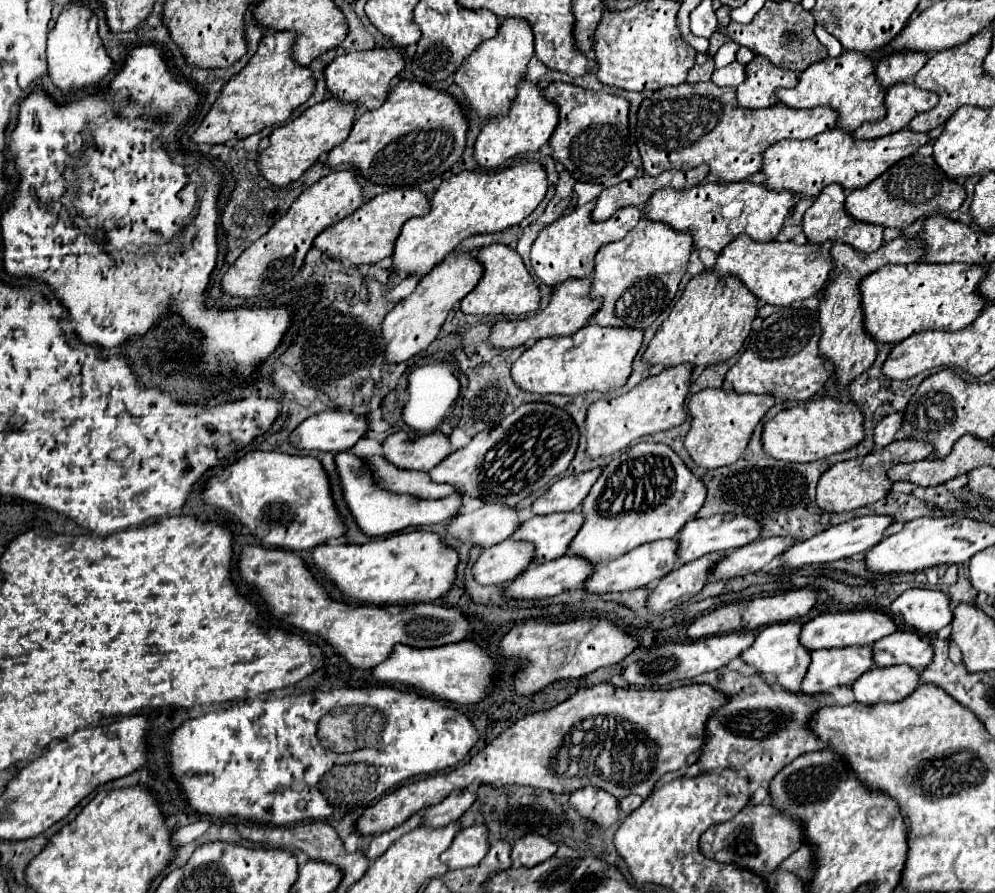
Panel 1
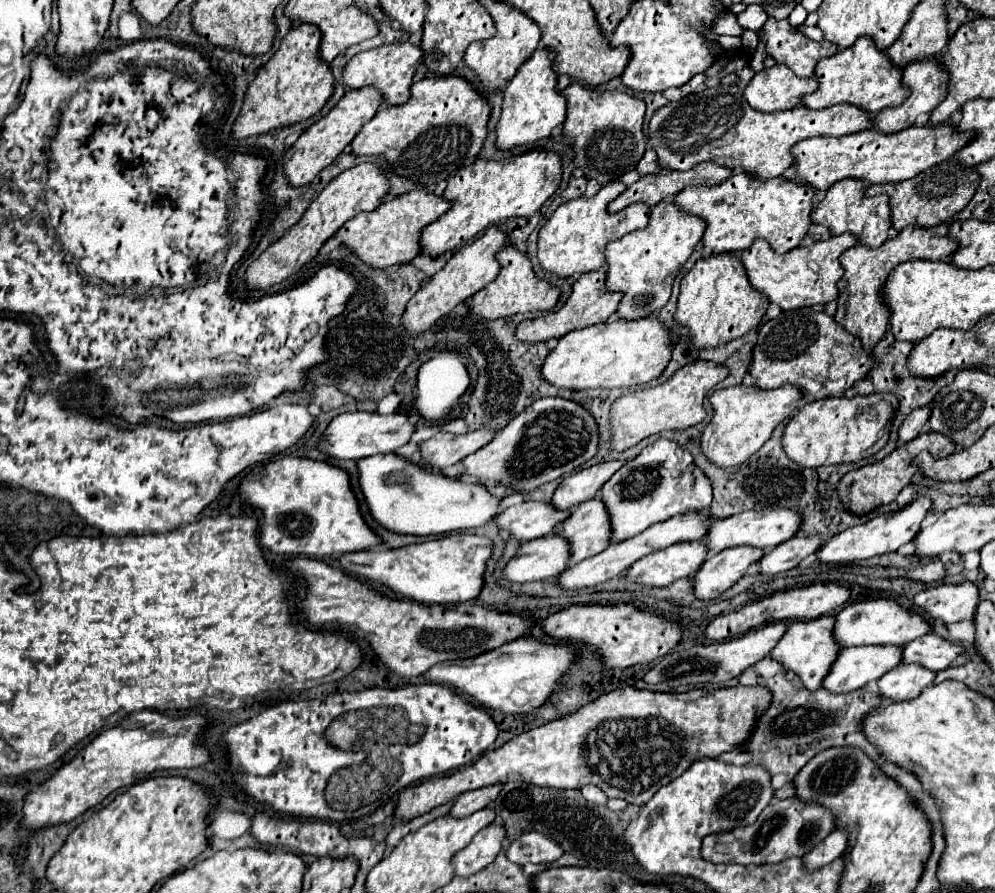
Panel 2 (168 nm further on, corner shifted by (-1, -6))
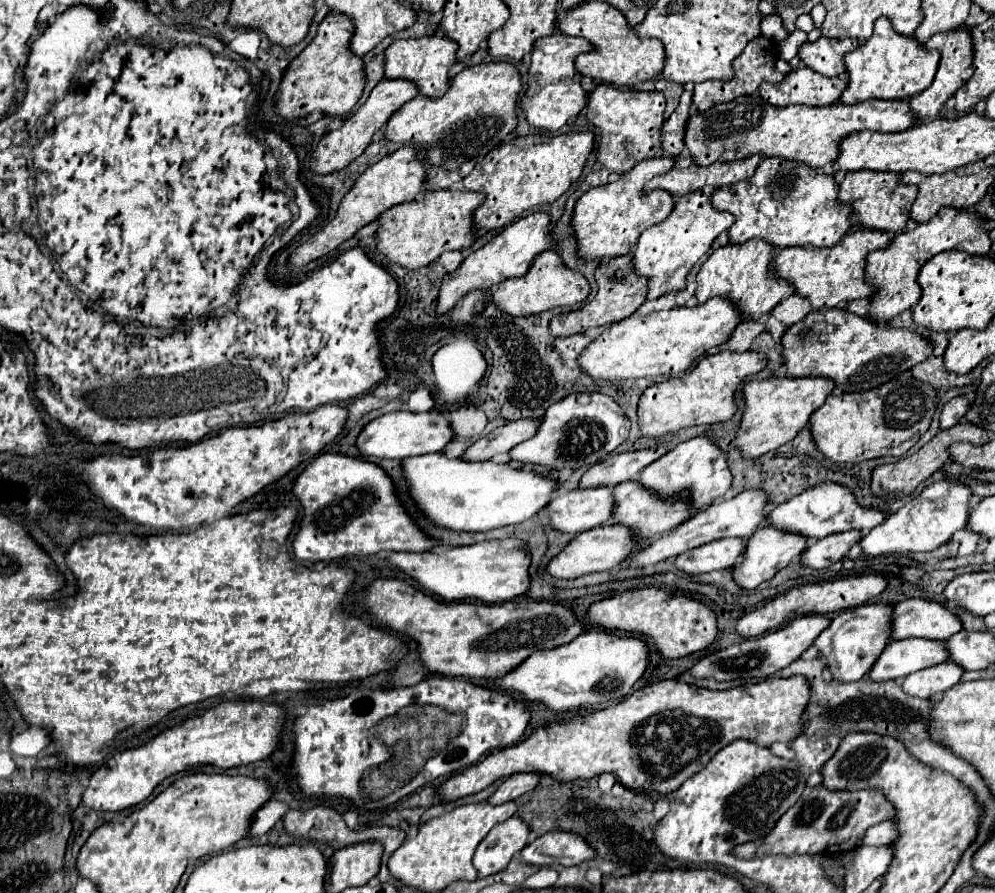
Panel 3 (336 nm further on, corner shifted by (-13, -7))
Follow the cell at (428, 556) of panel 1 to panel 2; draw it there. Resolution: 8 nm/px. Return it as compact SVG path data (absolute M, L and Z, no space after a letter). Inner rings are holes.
M449 534L403 548L369 548L347 552L339 564L353 576L387 586L395 596L419 604L461 604L475 600L483 586L485 562L491 556L491 540L471 534Z

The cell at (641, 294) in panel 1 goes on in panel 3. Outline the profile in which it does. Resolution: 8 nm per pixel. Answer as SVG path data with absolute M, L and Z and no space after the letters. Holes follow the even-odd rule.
M693 191L677 199L671 215L665 221L651 225L643 231L633 253L637 273L649 277L647 299L657 299L665 293L681 291L685 287L685 277L689 269L699 261L699 257L703 257L709 251L717 235L733 225L733 221L735 217L727 211L717 211L711 205L711 195L703 191Z

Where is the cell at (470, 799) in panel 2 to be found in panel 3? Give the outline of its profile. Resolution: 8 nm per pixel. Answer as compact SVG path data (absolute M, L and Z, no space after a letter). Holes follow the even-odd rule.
M517 773L517 775L511 775L503 781L503 785L491 795L489 803L491 805L497 805L497 803L507 803L507 801L513 801L517 799L519 795L531 791L533 787L537 787L541 775L539 773Z

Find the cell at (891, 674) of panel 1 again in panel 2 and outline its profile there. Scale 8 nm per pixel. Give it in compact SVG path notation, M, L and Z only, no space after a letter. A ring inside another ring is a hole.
M899 664L877 680L879 692L891 702L913 700L921 694L923 688L931 686L935 672L921 668L919 664Z

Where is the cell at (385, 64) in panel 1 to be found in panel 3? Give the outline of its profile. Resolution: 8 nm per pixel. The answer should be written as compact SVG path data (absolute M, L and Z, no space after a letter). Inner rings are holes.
M427 35L427 37L419 37L419 39L399 39L395 41L387 53L385 53L385 77L387 79L409 79L413 81L421 95L427 97L441 97L447 93L449 89L449 67L453 63L457 63L457 43L451 41L445 35Z

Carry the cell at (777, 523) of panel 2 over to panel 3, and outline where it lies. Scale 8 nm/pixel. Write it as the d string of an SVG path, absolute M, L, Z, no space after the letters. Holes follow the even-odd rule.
M823 481L823 483L809 487L801 495L777 505L773 511L769 511L767 523L775 525L779 529L785 529L789 533L801 533L807 539L813 539L813 537L821 539L825 535L833 535L833 533L841 533L841 531L849 531L849 529L869 531L875 525L879 525L883 519L887 519L887 513L873 509L873 507L859 505L855 495L847 487L837 485L833 481Z

